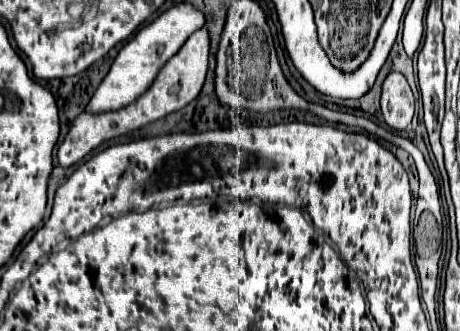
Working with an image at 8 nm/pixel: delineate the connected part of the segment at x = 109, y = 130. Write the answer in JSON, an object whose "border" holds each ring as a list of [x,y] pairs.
{"border":[[[202,27],[200,31],[196,31],[194,35],[190,35],[190,39],[184,43],[184,47],[164,65],[164,69],[160,71],[160,75],[156,77],[154,85],[142,95],[138,97],[138,101],[134,101],[132,105],[114,111],[114,113],[100,113],[100,115],[90,115],[90,113],[82,113],[76,117],[76,121],[72,123],[64,143],[58,149],[58,161],[64,169],[72,167],[74,163],[82,161],[92,149],[100,147],[102,143],[126,135],[130,131],[136,131],[156,119],[162,119],[174,111],[180,111],[182,107],[186,107],[190,101],[194,101],[204,85],[204,77],[208,71],[208,55],[210,55],[210,37],[206,27]]]}

